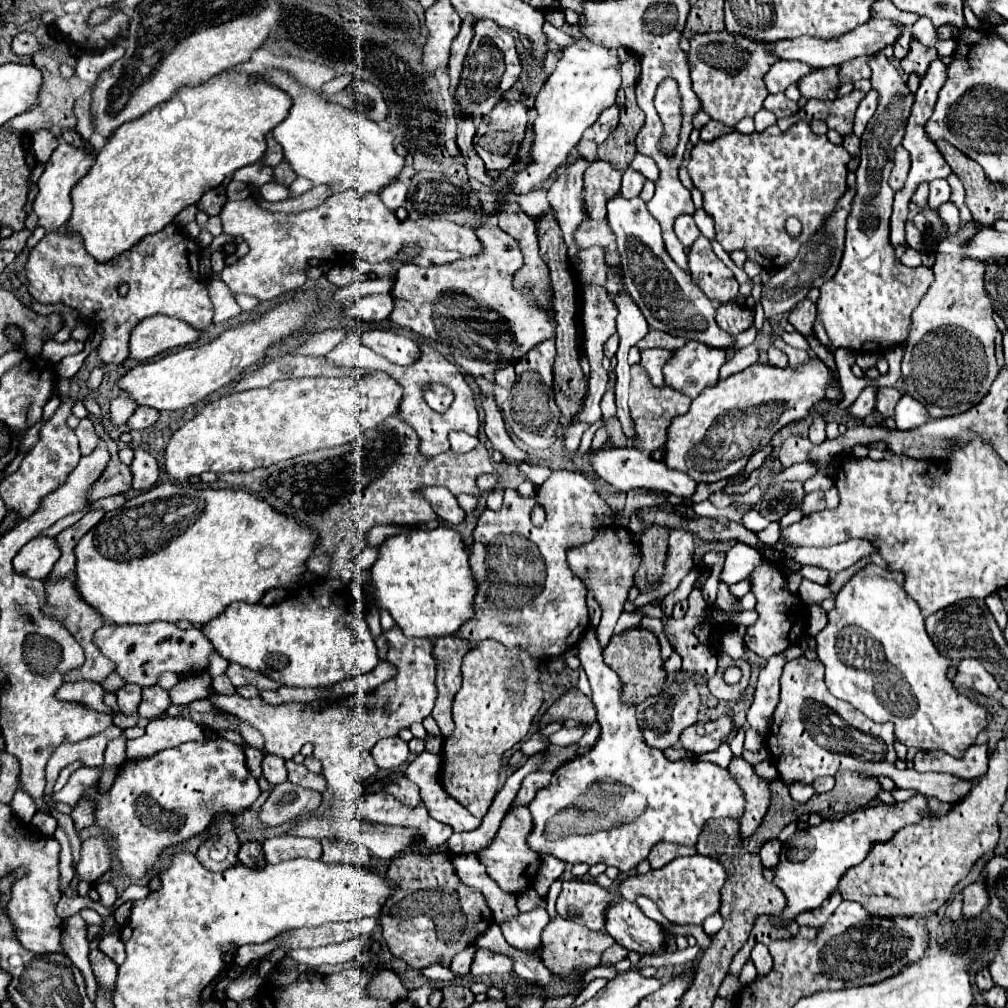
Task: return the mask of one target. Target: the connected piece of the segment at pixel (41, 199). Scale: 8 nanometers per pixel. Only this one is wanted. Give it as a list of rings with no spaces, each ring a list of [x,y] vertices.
[[[61,142],[53,150],[49,162],[45,164],[45,172],[41,174],[41,178],[37,182],[39,194],[37,194],[35,202],[33,202],[33,210],[39,216],[39,226],[43,226],[47,232],[49,230],[57,230],[57,228],[61,228],[61,226],[67,224],[67,220],[71,216],[71,210],[73,210],[69,192],[91,170],[93,162],[95,162],[95,152],[93,150],[75,148],[75,146],[67,144],[67,142]]]

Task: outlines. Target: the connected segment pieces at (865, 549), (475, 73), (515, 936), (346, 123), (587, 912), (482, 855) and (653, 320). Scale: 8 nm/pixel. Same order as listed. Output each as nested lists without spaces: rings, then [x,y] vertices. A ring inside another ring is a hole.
[[[847,540],[843,544],[835,544],[829,548],[795,548],[795,546],[783,546],[781,542],[775,542],[769,548],[783,552],[785,556],[789,556],[799,564],[813,564],[813,566],[825,568],[829,570],[829,574],[837,574],[839,570],[845,570],[857,560],[875,552],[875,548],[865,540]]]
[[[477,20],[473,26],[473,32],[475,36],[471,40],[465,66],[461,72],[457,100],[465,114],[485,116],[493,110],[497,102],[501,102],[501,94],[517,82],[517,76],[521,74],[521,64],[515,48],[515,38],[509,30],[501,28],[491,20]]]
[[[535,908],[525,914],[519,914],[515,920],[501,924],[505,940],[525,954],[539,954],[541,948],[541,932],[549,922],[549,914],[545,908]]]
[[[281,68],[257,72],[253,78],[281,88],[293,100],[289,116],[275,126],[273,138],[281,144],[285,160],[291,164],[295,174],[305,176],[315,184],[329,184],[333,192],[355,188],[359,194],[367,194],[379,192],[405,168],[405,160],[393,150],[391,132],[381,130],[377,122],[361,116],[357,110],[327,102]]]
[[[563,882],[563,890],[557,898],[557,914],[561,918],[579,922],[591,930],[603,928],[607,906],[611,906],[611,892],[603,892],[595,882]]]
[[[511,806],[509,812],[505,814],[497,834],[493,836],[493,840],[489,842],[489,846],[485,846],[483,850],[477,852],[479,860],[487,866],[487,874],[501,886],[501,890],[507,890],[511,894],[519,894],[525,888],[529,888],[535,880],[535,872],[539,868],[539,856],[533,854],[527,846],[525,846],[525,838],[531,832],[531,814],[527,806]]]
[[[617,194],[607,200],[607,222],[617,240],[617,252],[623,258],[625,286],[655,330],[699,340],[713,348],[731,348],[735,338],[723,332],[715,322],[715,304],[691,280],[691,274],[681,270],[667,254],[659,230],[659,222],[651,218],[647,204],[641,198],[623,198]]]

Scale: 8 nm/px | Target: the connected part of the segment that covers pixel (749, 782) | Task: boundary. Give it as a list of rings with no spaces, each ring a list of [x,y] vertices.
[[[735,756],[727,770],[745,794],[745,812],[741,816],[741,834],[743,834],[743,838],[749,838],[761,826],[761,822],[769,810],[771,790],[769,790],[769,784],[753,772],[753,766],[743,756]]]

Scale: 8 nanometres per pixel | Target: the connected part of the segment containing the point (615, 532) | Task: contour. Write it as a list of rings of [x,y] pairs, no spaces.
[[[613,524],[613,526],[599,528],[595,538],[589,544],[579,544],[579,546],[573,546],[571,550],[567,550],[567,560],[569,560],[573,574],[585,582],[587,590],[593,592],[597,604],[603,610],[601,622],[595,632],[597,632],[601,646],[605,648],[609,638],[613,636],[613,626],[623,612],[623,604],[627,602],[629,590],[633,588],[635,570],[639,568],[639,562],[643,562],[641,546],[635,542],[633,534],[627,528]]]

